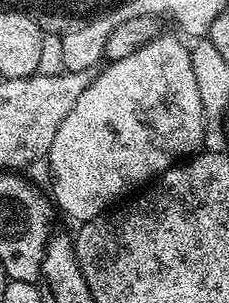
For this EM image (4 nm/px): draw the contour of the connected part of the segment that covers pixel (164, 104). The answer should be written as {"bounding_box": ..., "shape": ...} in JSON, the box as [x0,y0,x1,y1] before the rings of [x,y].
{"bounding_box":[48,35,207,223],"shape":[[[159,35],[156,39],[152,39],[152,43],[140,47],[140,51],[132,51],[132,55],[128,55],[128,59],[109,62],[108,68],[110,70],[100,74],[99,77],[95,76],[91,80],[90,86],[84,91],[84,95],[80,95],[80,99],[76,99],[76,107],[72,107],[72,111],[68,111],[64,123],[60,123],[60,131],[56,131],[56,139],[52,139],[52,147],[48,154],[50,173],[54,176],[52,201],[59,210],[62,208],[74,220],[74,223],[81,223],[105,213],[107,209],[115,203],[121,202],[127,195],[149,186],[155,179],[161,178],[162,174],[169,171],[171,167],[185,161],[187,157],[203,148],[207,117],[202,110],[200,89],[196,85],[196,76],[192,71],[191,50],[188,45],[185,45],[187,42],[181,36],[178,37]]]}

